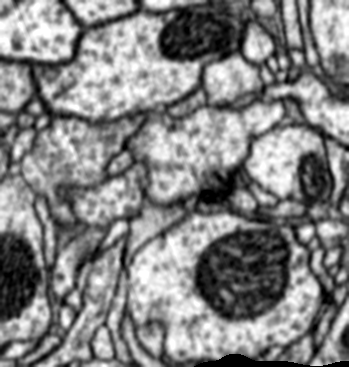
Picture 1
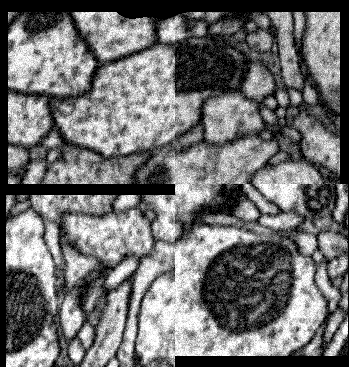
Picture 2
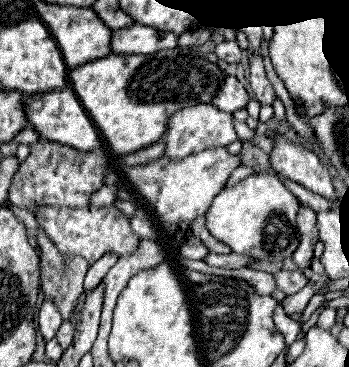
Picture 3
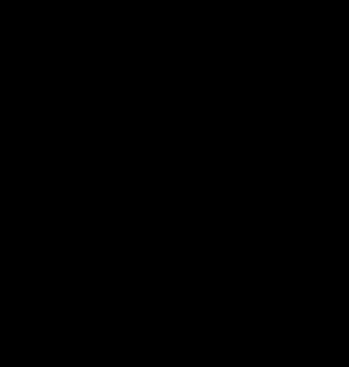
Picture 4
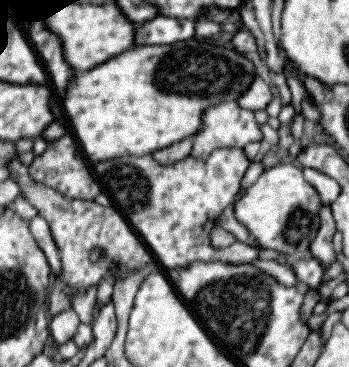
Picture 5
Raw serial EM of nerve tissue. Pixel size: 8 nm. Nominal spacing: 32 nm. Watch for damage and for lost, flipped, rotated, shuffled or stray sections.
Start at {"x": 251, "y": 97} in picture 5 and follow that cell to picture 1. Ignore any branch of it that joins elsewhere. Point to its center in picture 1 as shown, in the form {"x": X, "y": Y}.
{"x": 258, "y": 47}

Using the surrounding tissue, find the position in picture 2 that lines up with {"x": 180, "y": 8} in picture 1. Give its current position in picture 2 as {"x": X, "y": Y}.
{"x": 177, "y": 42}

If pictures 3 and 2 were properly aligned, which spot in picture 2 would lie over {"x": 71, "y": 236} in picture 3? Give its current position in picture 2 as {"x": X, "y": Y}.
{"x": 88, "y": 240}

